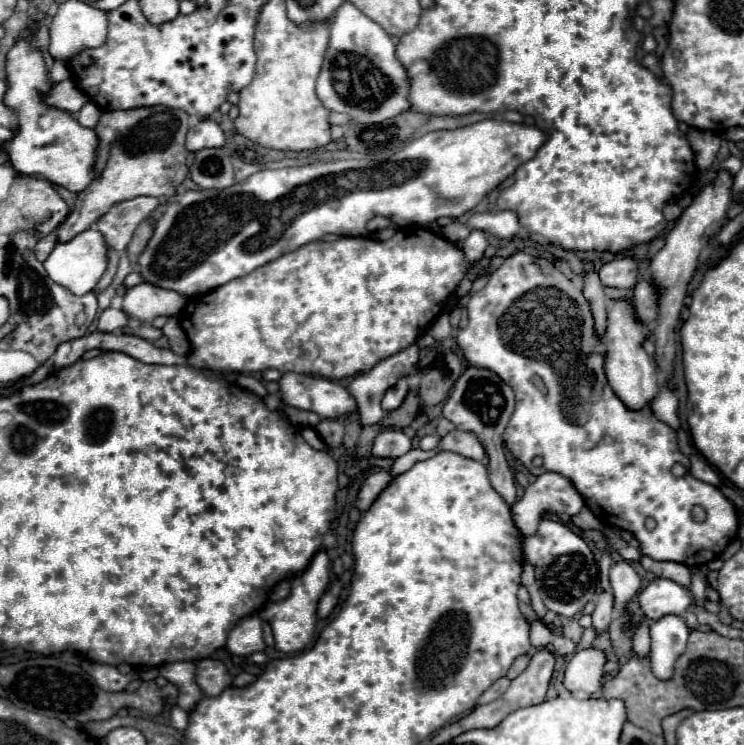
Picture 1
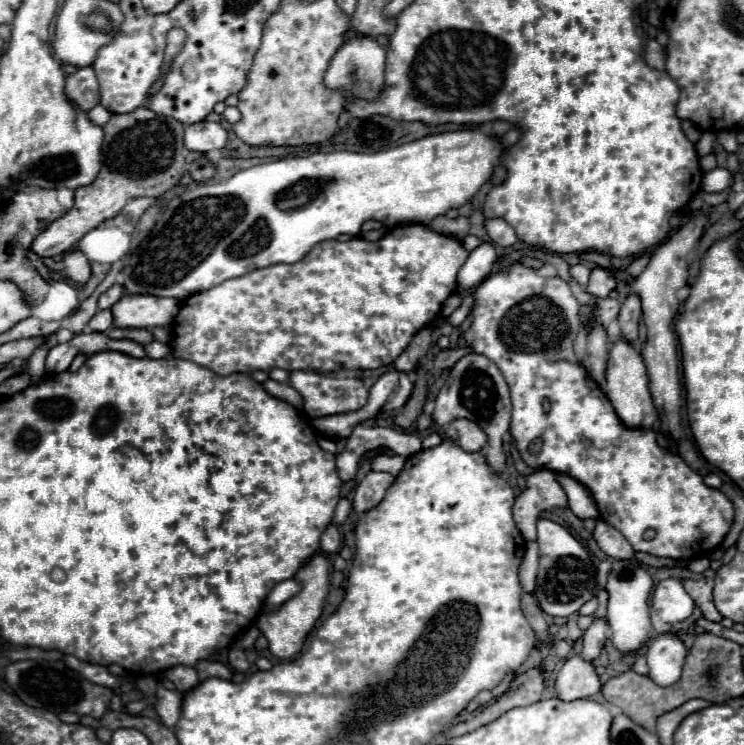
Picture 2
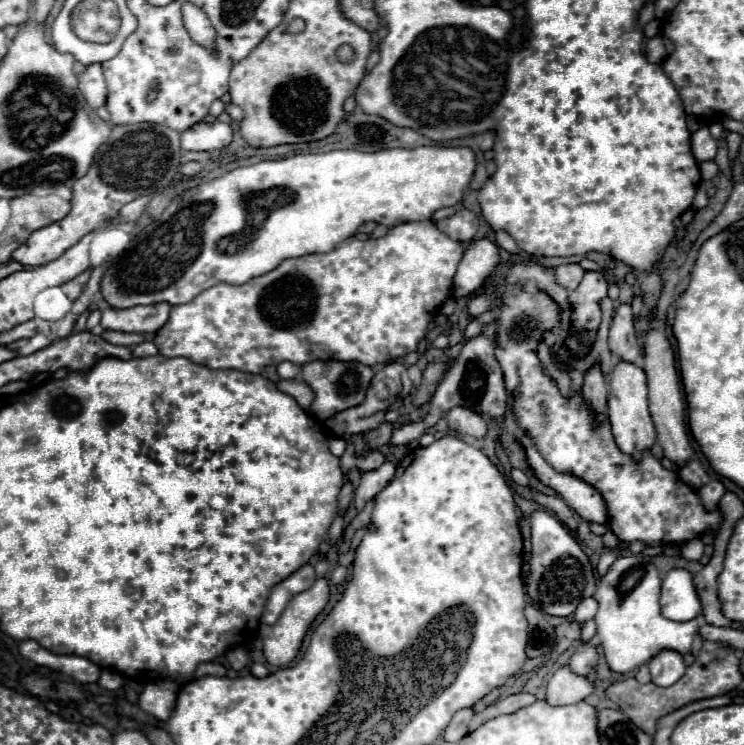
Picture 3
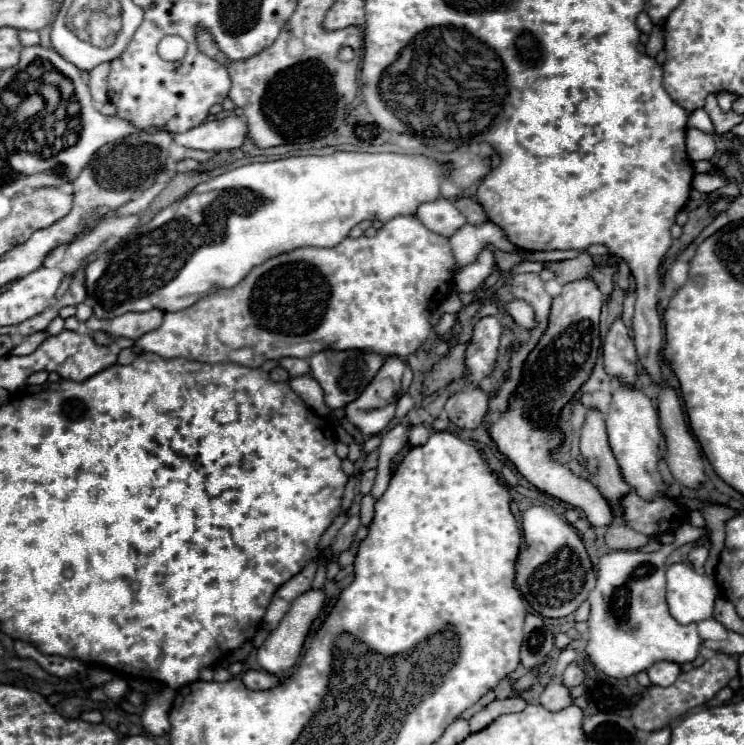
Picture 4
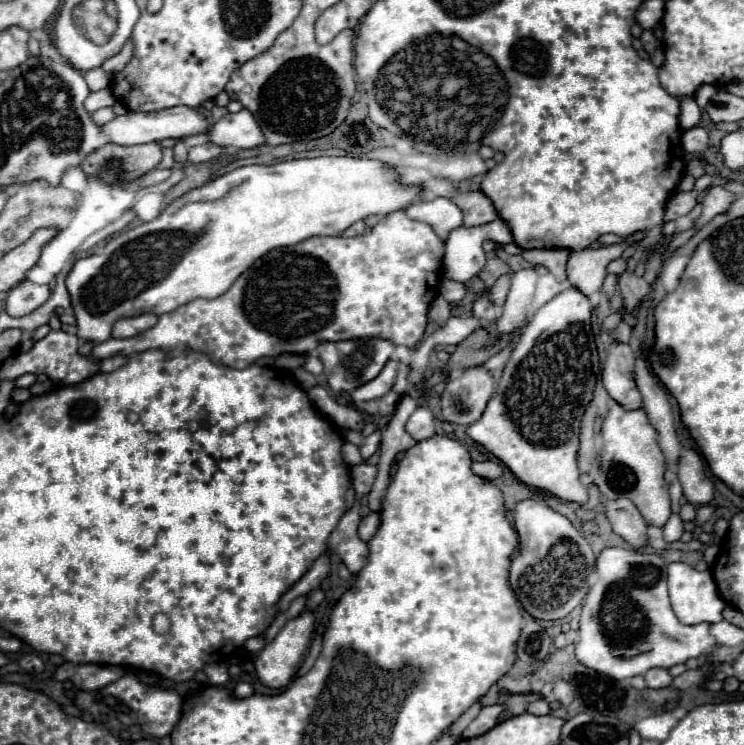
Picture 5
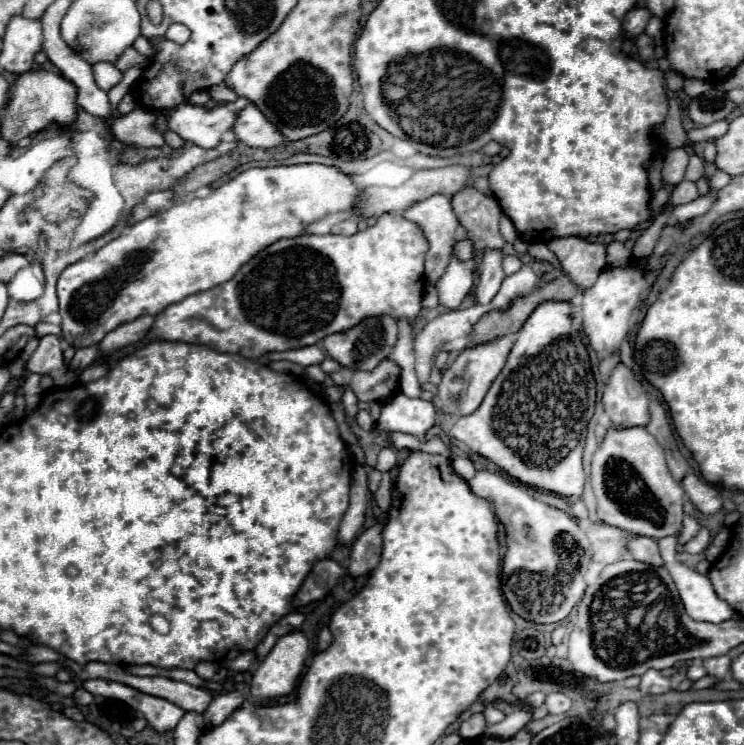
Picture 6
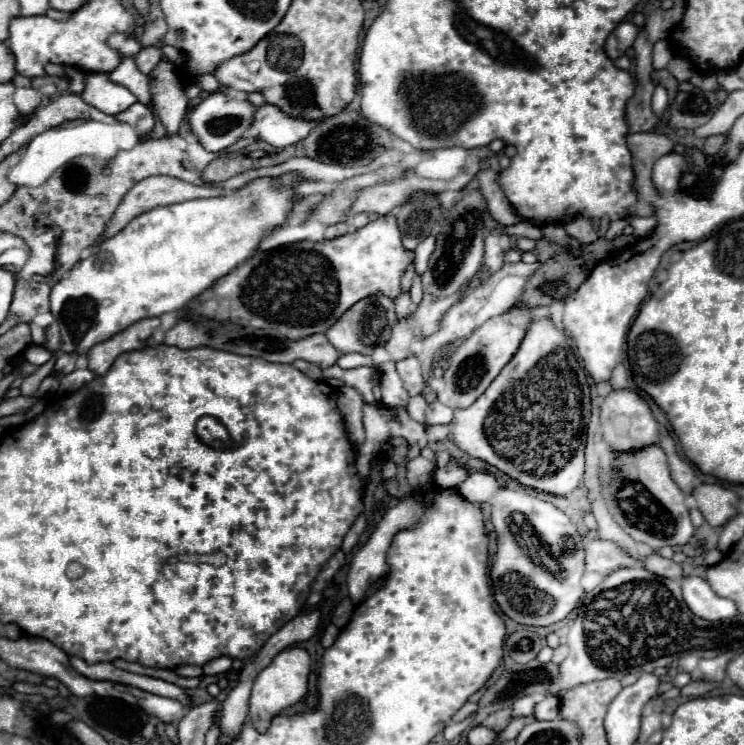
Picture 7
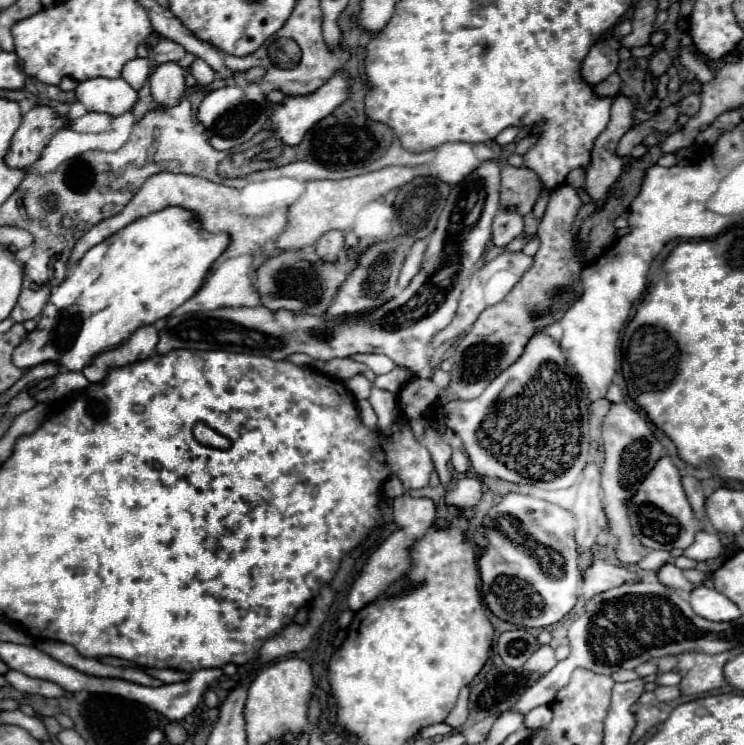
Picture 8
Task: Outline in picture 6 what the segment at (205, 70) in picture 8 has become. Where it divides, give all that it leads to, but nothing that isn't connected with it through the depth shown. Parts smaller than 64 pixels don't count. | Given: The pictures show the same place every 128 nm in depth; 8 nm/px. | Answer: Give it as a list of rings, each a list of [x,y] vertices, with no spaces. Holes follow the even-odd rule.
[[[218,84],[218,86],[212,86],[210,90],[208,90],[208,94],[216,100],[216,102],[220,102],[220,104],[228,104],[228,102],[234,102],[238,96],[236,96],[236,92],[232,92],[226,84]]]

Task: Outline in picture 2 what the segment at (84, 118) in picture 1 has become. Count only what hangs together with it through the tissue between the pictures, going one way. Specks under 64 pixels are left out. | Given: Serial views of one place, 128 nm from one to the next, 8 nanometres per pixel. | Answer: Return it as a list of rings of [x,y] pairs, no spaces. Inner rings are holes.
[[[94,106],[90,112],[88,112],[88,118],[96,124],[96,126],[104,126],[106,122],[108,122],[108,118],[110,118],[110,112],[104,108],[104,106]]]

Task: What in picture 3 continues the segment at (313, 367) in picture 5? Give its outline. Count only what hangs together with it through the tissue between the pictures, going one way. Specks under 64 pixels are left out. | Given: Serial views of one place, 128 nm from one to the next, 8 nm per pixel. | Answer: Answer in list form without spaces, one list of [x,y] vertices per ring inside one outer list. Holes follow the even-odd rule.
[[[288,362],[278,364],[276,370],[278,370],[278,376],[280,376],[282,380],[292,380],[292,378],[298,378],[298,374],[300,374],[300,366],[288,364]]]

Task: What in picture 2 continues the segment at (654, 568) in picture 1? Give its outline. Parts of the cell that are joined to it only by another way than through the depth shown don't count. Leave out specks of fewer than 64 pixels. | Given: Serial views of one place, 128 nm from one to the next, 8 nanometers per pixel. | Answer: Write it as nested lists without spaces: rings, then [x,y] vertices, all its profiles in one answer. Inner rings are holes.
[[[700,578],[700,580],[682,580],[686,592],[692,596],[692,600],[700,606],[704,618],[712,622],[722,622],[722,614],[714,606],[712,590],[714,590],[714,580],[712,578]]]

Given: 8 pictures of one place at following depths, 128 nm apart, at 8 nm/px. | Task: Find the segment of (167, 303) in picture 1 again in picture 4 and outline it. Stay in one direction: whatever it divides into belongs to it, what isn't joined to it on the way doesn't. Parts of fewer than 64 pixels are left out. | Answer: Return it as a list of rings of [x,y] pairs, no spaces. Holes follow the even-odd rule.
[[[148,310],[148,312],[126,312],[124,316],[100,320],[92,316],[86,321],[89,330],[104,331],[112,336],[124,338],[140,338],[150,330],[156,330],[162,324],[164,312],[162,310]]]

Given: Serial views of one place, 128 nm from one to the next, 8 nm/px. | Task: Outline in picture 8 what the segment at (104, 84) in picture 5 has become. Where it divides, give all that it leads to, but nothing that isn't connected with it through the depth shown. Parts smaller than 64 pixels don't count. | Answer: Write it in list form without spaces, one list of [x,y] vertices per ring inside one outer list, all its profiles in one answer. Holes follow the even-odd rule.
[[[132,58],[124,70],[122,70],[122,78],[134,88],[134,90],[140,90],[148,78],[148,72],[150,72],[150,60],[146,58]]]

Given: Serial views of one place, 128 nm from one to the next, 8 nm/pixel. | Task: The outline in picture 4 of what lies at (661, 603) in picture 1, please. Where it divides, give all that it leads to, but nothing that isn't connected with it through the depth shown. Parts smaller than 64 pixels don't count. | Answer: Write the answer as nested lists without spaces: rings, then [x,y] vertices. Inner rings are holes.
[[[688,563],[672,564],[666,572],[666,602],[670,614],[680,624],[712,618],[716,582],[697,572]]]

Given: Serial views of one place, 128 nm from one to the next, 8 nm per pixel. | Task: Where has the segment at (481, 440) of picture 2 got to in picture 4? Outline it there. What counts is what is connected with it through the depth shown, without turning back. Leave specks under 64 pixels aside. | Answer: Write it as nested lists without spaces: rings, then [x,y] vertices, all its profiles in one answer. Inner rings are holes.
[[[474,388],[474,390],[466,390],[450,396],[444,410],[454,426],[476,430],[484,422],[484,416],[488,412],[488,402],[490,402],[490,396]]]

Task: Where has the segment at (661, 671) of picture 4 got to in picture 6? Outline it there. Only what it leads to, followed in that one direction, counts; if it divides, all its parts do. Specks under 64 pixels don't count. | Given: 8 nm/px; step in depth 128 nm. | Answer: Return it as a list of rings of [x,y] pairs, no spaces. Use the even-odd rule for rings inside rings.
[[[648,670],[644,676],[642,676],[642,682],[640,682],[640,692],[644,694],[664,694],[670,690],[670,678],[662,676],[658,670]]]

